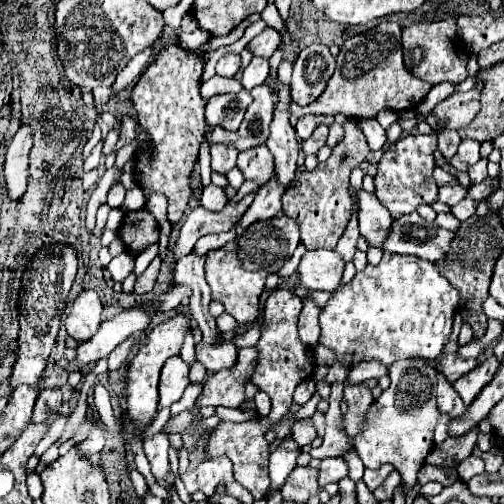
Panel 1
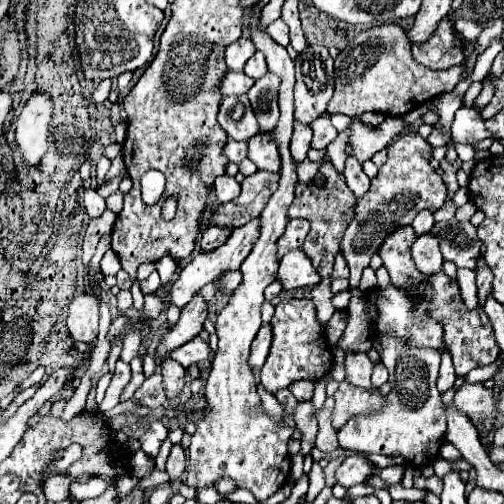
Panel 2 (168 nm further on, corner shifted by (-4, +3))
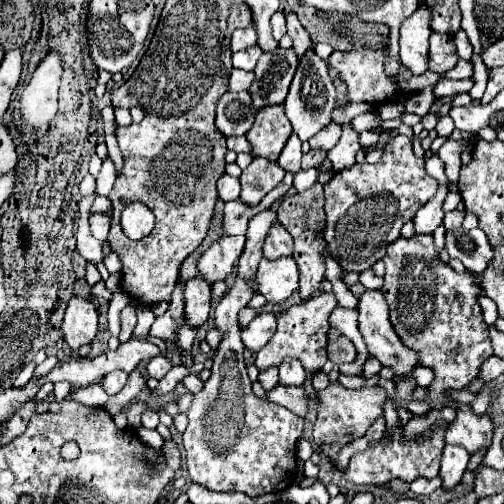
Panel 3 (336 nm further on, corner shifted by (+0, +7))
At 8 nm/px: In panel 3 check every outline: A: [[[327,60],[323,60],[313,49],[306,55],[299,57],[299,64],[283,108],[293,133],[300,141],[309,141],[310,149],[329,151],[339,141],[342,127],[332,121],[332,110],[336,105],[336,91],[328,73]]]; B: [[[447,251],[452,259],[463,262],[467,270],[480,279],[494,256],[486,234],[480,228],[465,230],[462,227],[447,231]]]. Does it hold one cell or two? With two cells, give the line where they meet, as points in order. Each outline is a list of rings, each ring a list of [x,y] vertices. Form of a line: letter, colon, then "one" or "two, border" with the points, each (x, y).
A: two, border (332, 122), (322, 127), (308, 140)
B: one

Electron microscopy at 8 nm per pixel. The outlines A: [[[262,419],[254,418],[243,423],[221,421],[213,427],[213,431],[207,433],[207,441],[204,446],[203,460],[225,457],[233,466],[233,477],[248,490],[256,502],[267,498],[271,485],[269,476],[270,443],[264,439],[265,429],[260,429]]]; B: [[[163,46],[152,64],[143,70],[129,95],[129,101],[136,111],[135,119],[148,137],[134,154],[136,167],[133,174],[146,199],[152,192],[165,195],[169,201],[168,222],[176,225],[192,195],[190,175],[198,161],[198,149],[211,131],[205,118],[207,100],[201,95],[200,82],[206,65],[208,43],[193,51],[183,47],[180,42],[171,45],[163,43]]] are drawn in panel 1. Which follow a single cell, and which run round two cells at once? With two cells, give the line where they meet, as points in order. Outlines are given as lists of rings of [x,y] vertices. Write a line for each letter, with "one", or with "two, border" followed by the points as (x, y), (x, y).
A: one
B: one

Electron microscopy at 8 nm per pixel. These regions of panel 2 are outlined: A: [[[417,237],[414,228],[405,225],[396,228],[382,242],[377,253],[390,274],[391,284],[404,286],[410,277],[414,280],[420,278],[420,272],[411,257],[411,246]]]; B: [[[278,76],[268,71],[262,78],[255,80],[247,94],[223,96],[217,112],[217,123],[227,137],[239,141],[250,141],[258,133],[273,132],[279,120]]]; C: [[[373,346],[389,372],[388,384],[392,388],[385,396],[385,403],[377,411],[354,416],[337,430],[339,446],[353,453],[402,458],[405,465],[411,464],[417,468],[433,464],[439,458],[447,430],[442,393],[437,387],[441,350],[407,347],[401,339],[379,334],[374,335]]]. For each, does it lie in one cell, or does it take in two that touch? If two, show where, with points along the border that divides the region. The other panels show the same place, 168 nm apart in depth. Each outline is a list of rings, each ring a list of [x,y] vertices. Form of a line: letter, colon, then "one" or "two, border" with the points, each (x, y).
A: one
B: two, border (247, 94), (246, 97), (255, 115), (259, 132)
C: one

